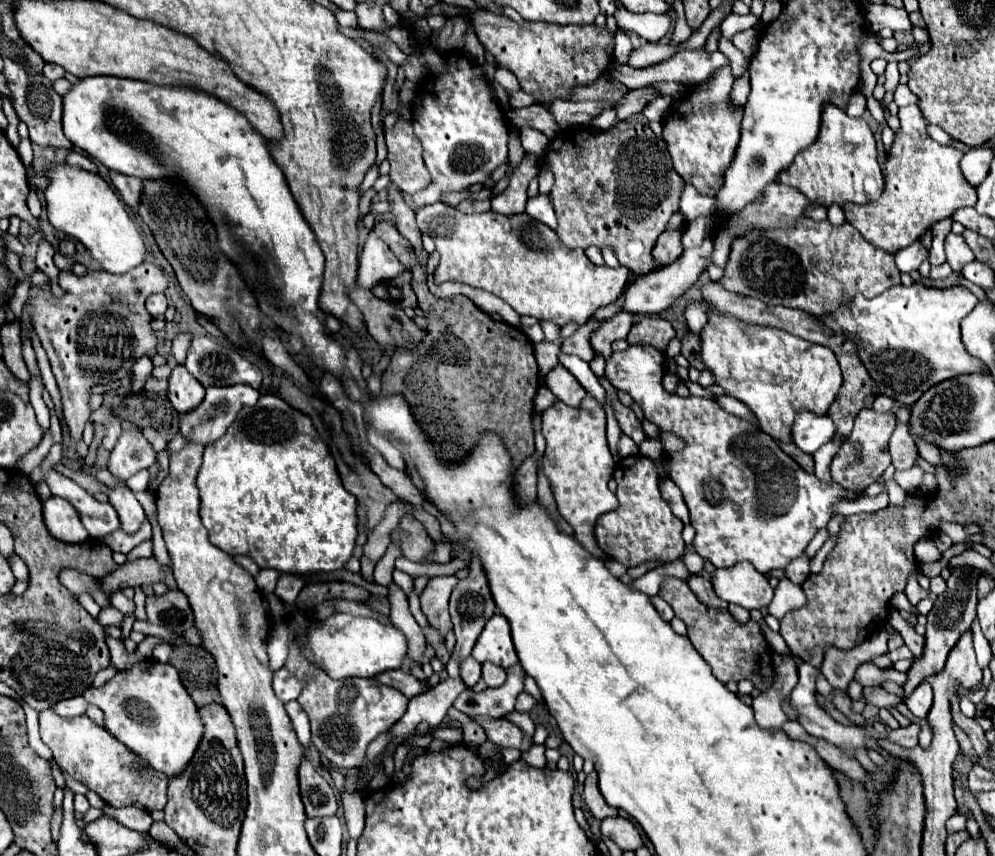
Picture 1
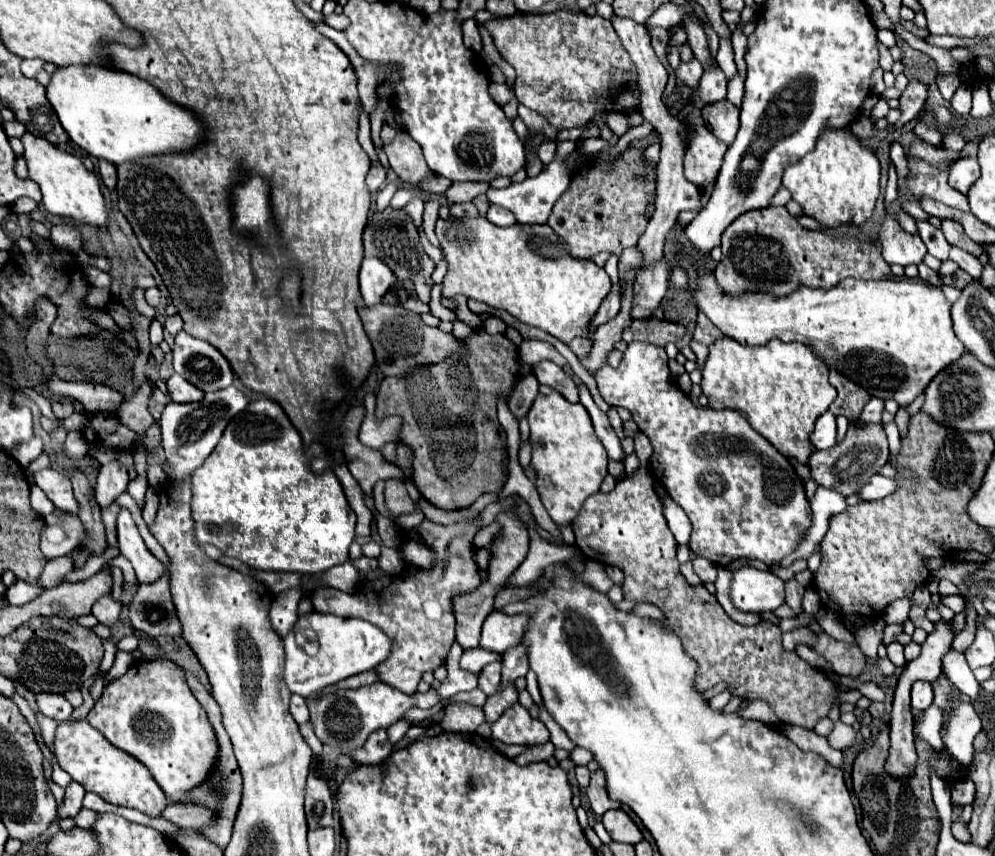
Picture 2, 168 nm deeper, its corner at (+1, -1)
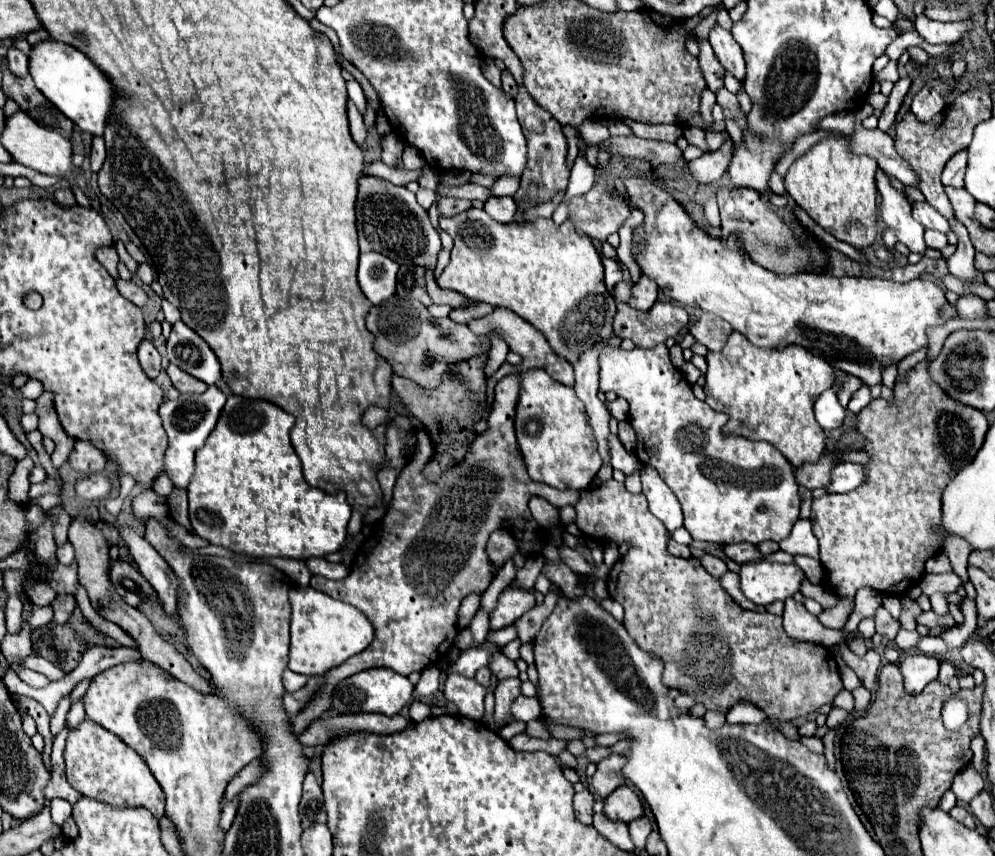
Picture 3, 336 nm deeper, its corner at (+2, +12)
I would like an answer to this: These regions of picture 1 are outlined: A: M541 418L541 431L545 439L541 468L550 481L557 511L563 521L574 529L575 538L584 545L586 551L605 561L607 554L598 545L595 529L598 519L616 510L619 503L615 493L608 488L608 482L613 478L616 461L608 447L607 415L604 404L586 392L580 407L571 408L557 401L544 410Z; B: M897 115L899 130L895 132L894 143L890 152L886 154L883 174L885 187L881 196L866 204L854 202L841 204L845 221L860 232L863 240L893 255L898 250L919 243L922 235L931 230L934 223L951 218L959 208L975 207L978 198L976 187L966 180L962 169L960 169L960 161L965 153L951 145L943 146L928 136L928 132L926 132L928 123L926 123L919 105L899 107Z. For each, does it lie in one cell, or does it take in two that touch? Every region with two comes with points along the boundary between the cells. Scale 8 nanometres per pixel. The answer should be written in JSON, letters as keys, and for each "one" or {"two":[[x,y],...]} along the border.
{"A":"one","B":"one"}

